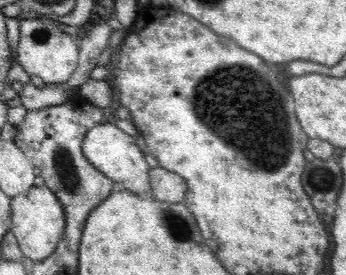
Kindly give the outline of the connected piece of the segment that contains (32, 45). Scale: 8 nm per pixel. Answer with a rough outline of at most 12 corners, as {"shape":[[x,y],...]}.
{"shape":[[39,17],[22,20],[16,57],[29,75],[66,83],[72,36]]}

